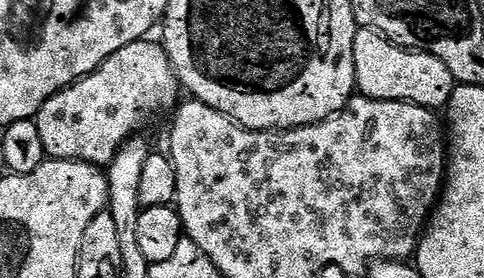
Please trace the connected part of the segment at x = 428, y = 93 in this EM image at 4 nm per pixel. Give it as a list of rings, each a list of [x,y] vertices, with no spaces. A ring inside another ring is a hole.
[[[373,28],[356,29],[354,70],[359,95],[375,100],[401,100],[433,110],[443,109],[452,97],[452,91],[458,86],[450,70],[446,70],[446,66],[438,58],[434,58],[429,52],[401,48]]]

